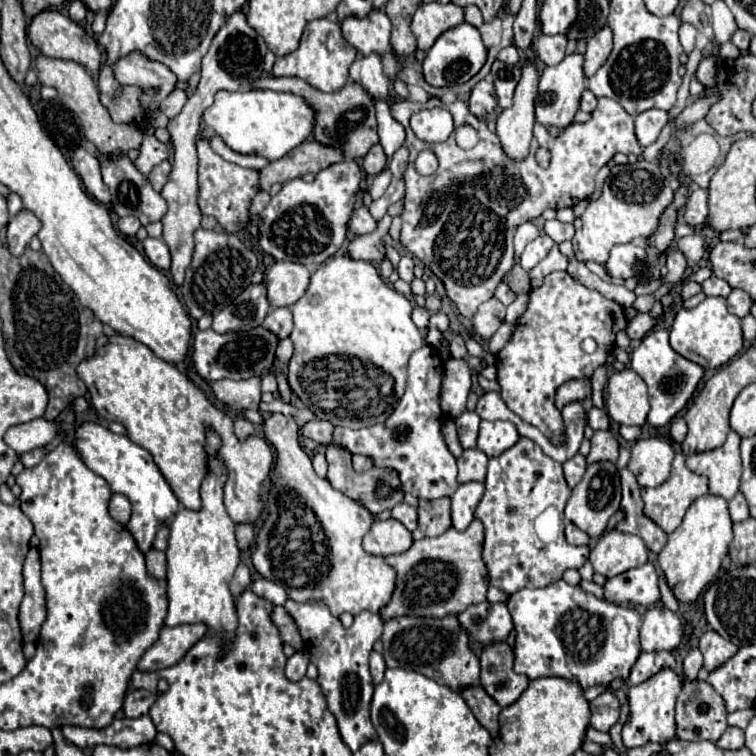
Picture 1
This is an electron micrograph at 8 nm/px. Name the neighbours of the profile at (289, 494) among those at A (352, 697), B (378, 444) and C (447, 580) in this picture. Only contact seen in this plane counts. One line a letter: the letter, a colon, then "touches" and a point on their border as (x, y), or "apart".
A: touches (315, 601)
B: apart
C: touches (395, 582)

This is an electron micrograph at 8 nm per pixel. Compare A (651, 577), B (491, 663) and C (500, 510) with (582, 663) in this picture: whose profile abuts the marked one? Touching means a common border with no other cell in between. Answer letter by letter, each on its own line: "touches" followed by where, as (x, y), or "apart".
A: touches (613, 602)
B: touches (513, 667)
C: touches (535, 587)

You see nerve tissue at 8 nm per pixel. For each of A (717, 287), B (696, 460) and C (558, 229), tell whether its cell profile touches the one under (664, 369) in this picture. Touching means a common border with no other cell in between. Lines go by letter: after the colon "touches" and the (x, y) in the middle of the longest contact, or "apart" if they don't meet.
A: apart
B: apart
C: apart

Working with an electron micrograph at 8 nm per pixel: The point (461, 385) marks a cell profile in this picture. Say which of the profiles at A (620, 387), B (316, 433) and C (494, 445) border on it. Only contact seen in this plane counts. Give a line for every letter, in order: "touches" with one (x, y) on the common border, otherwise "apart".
A: apart
B: apart
C: apart

